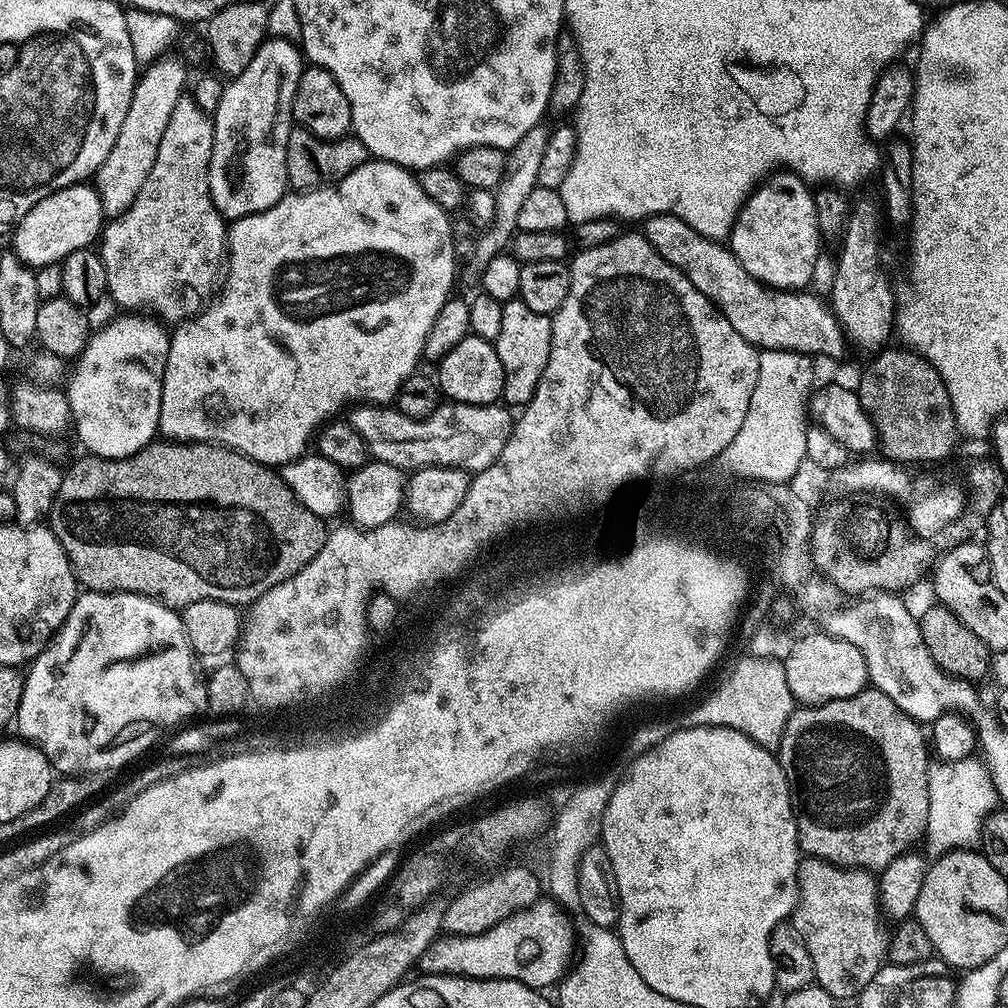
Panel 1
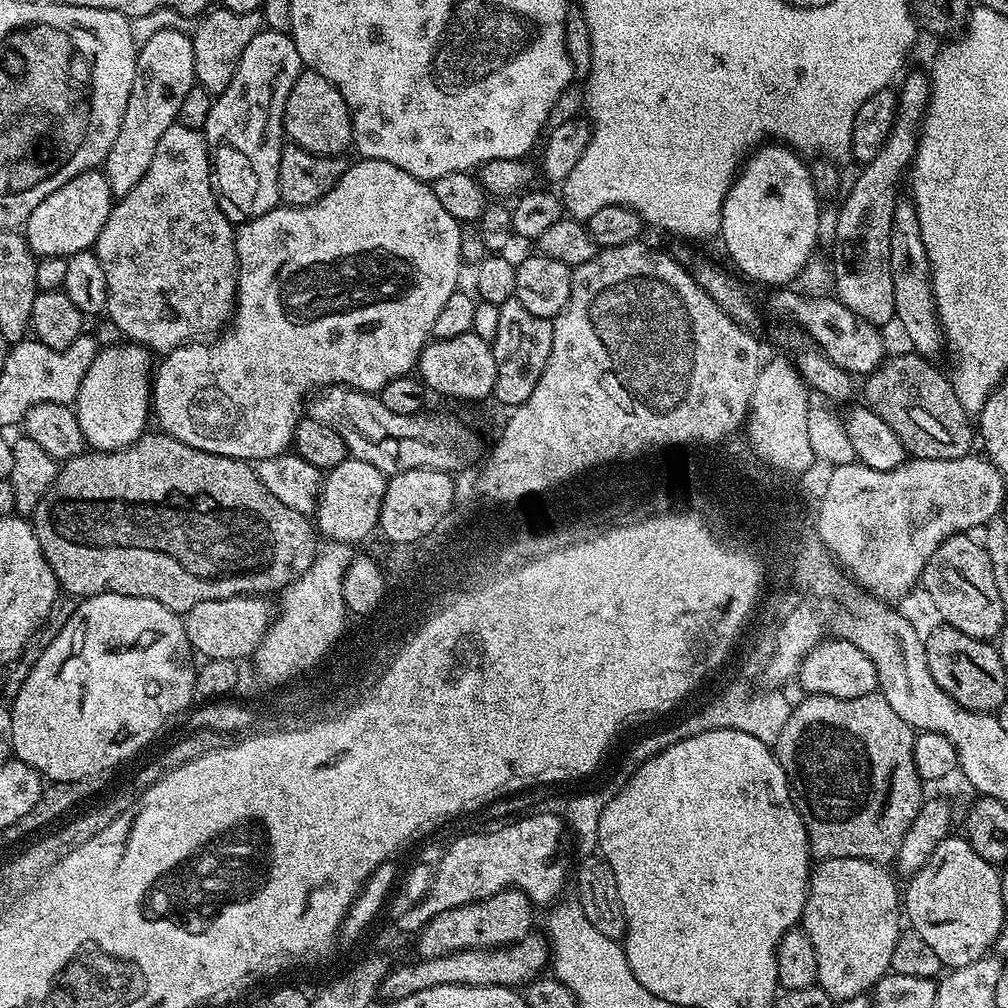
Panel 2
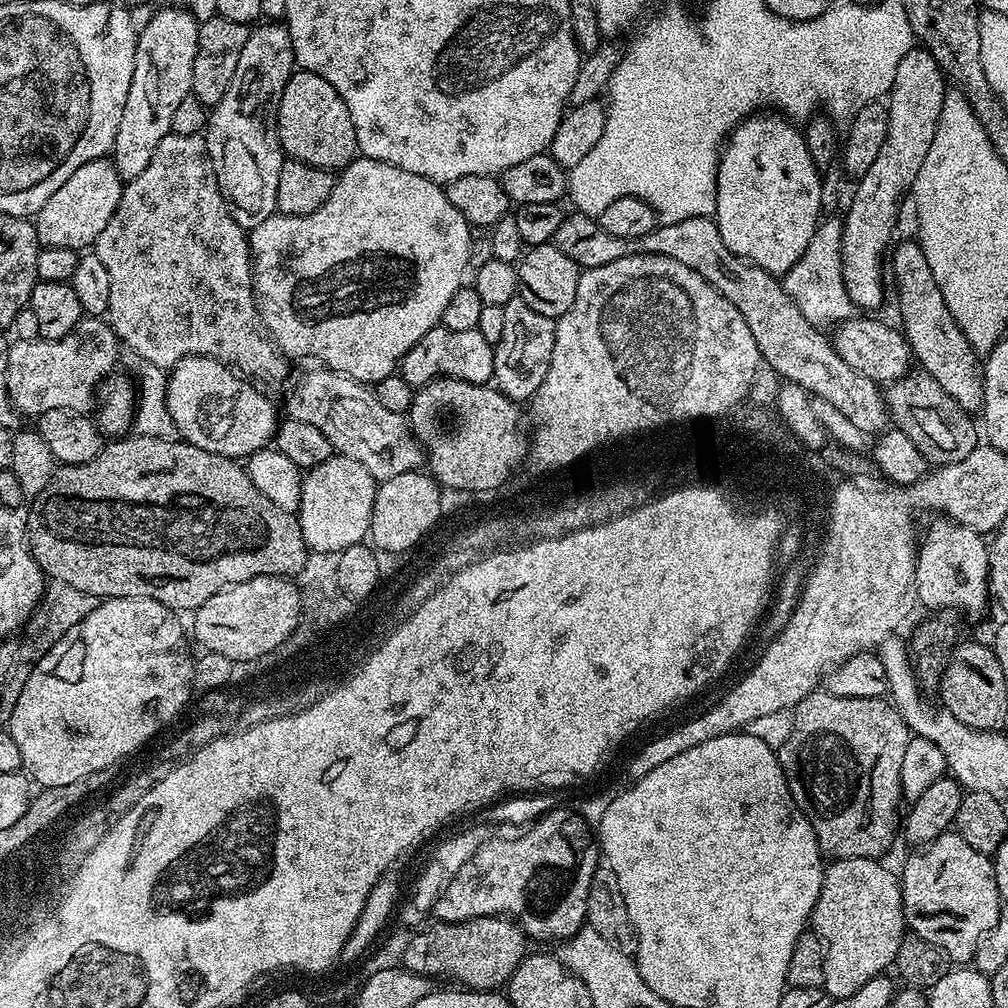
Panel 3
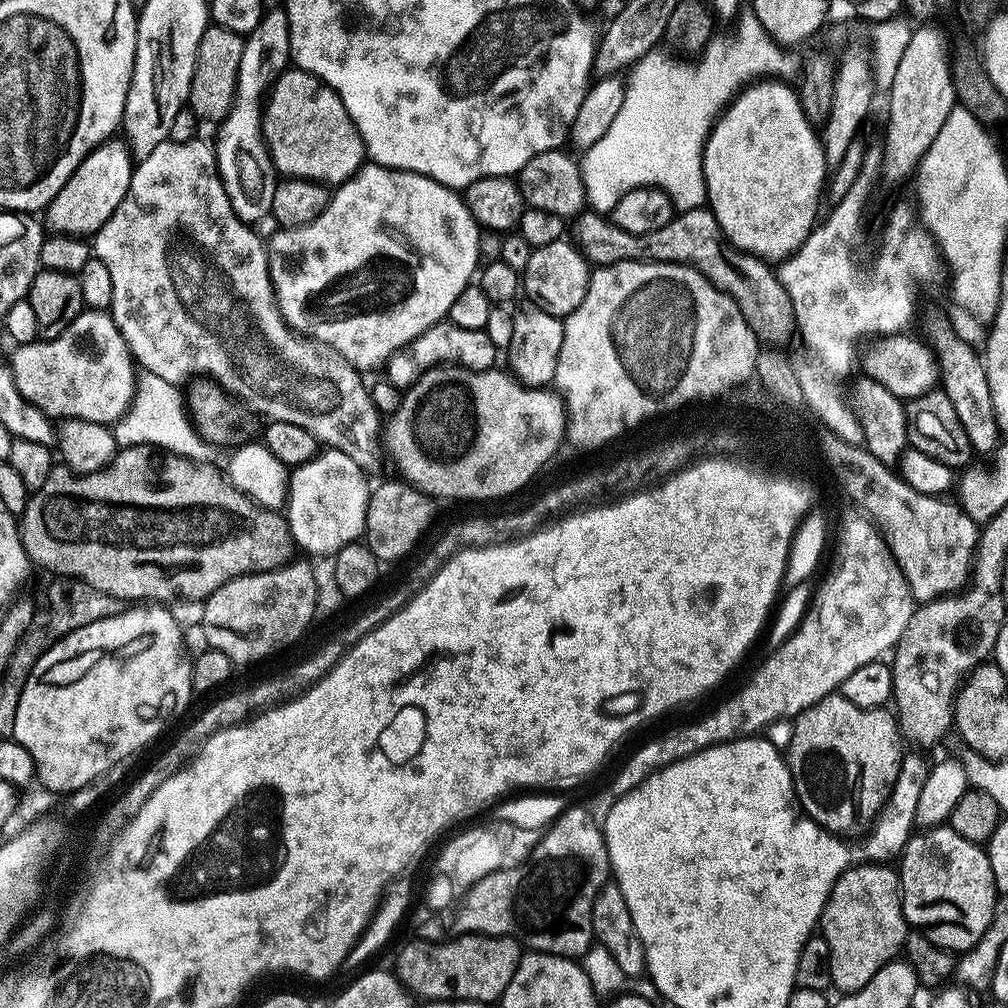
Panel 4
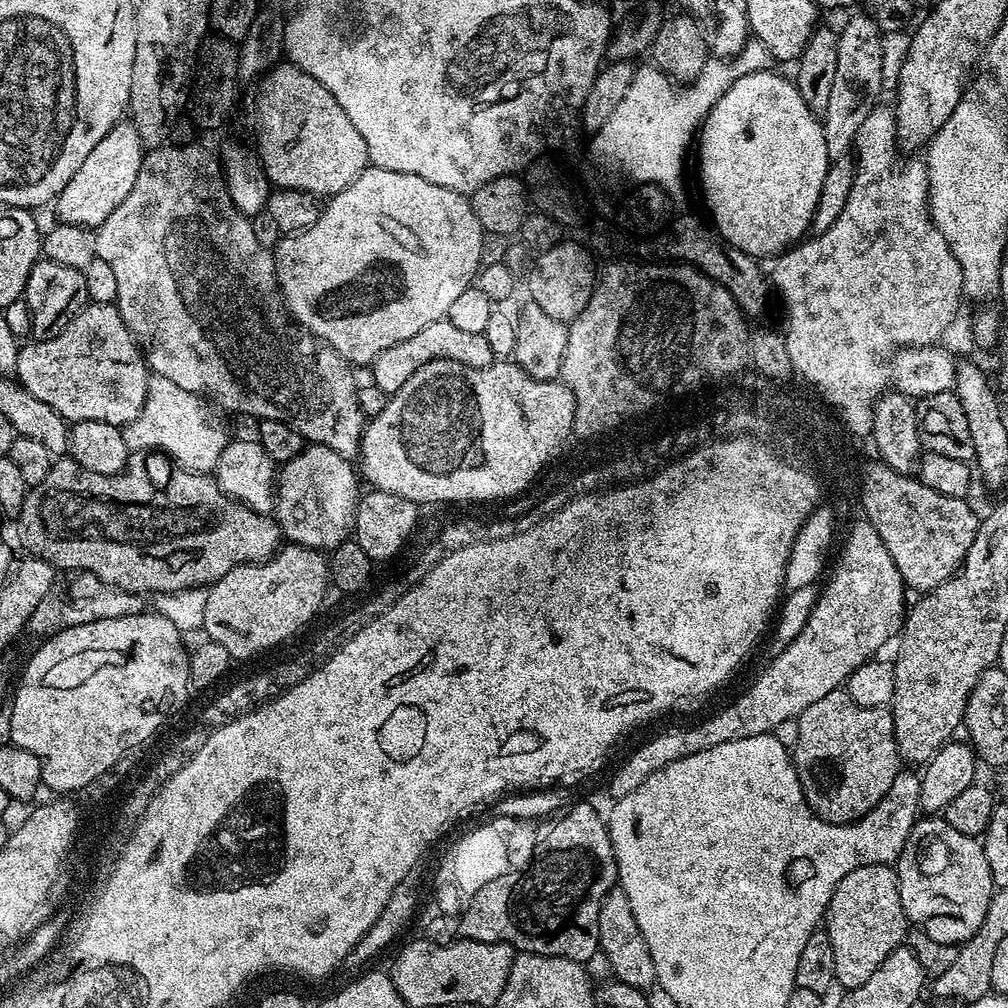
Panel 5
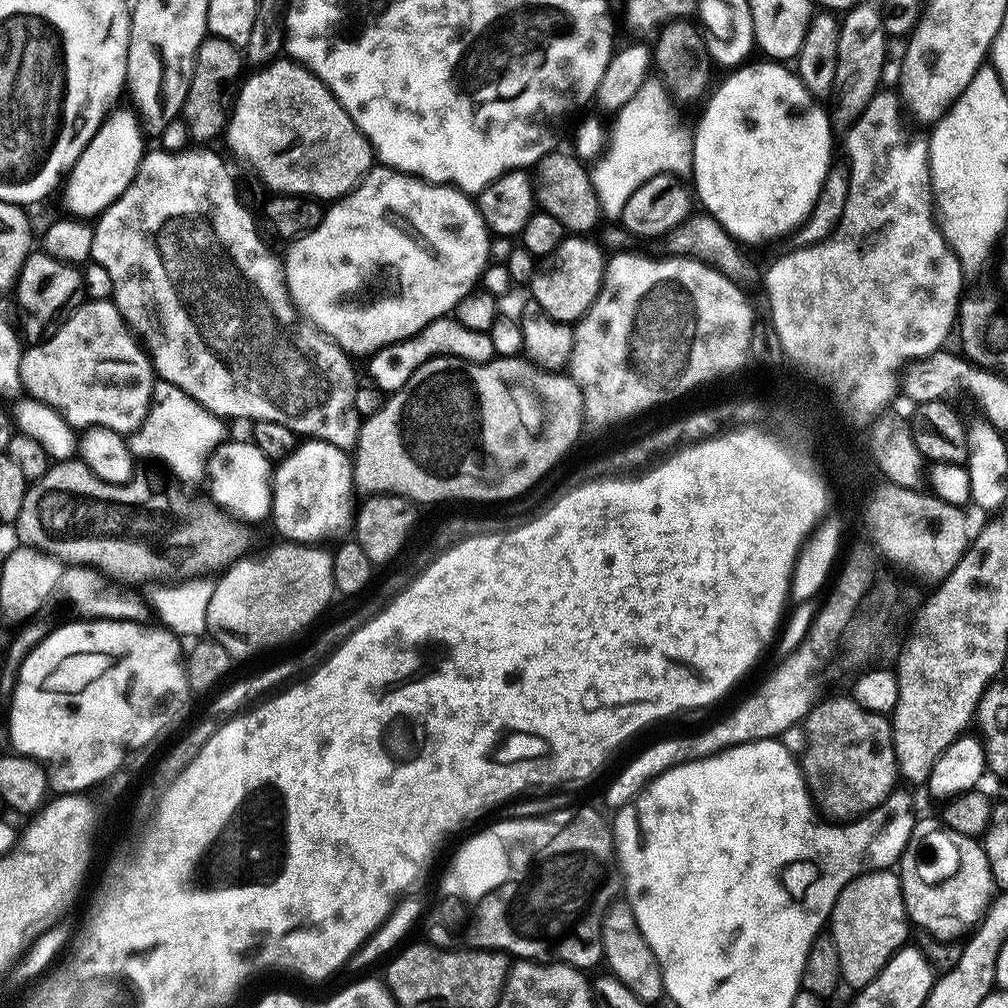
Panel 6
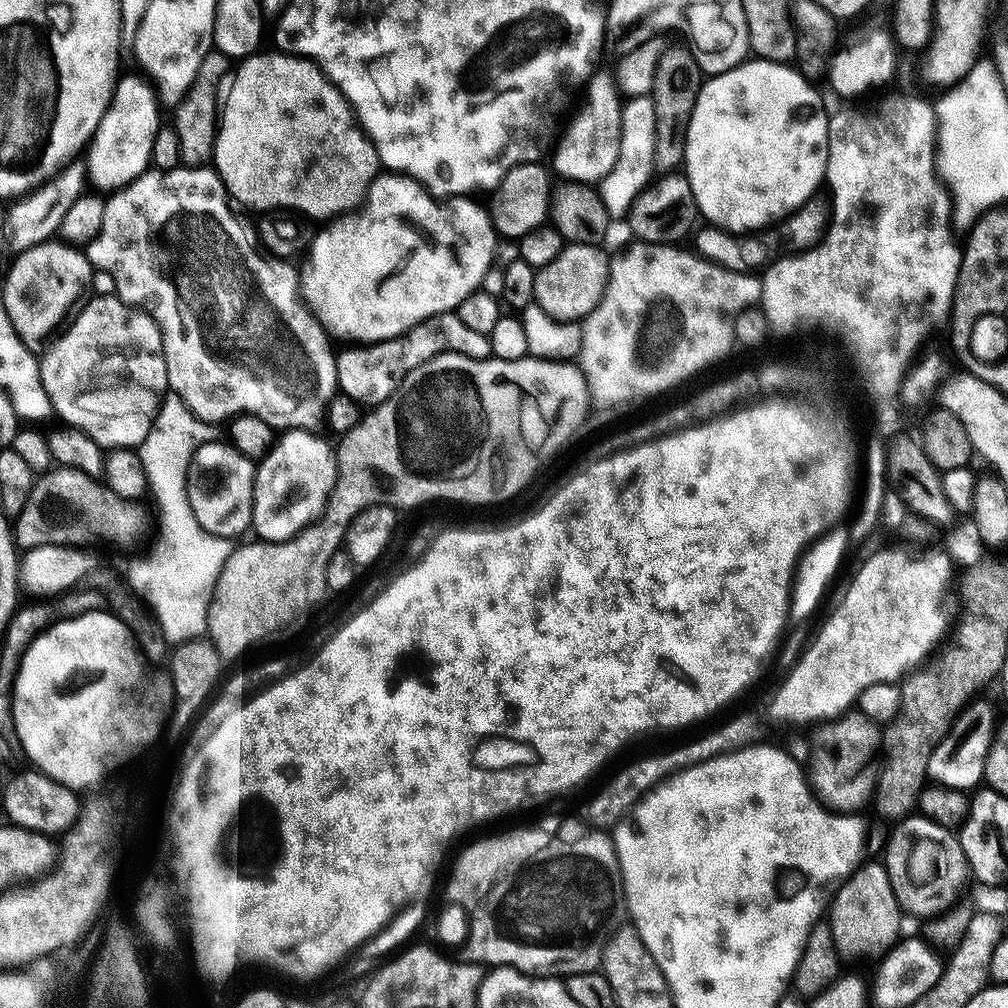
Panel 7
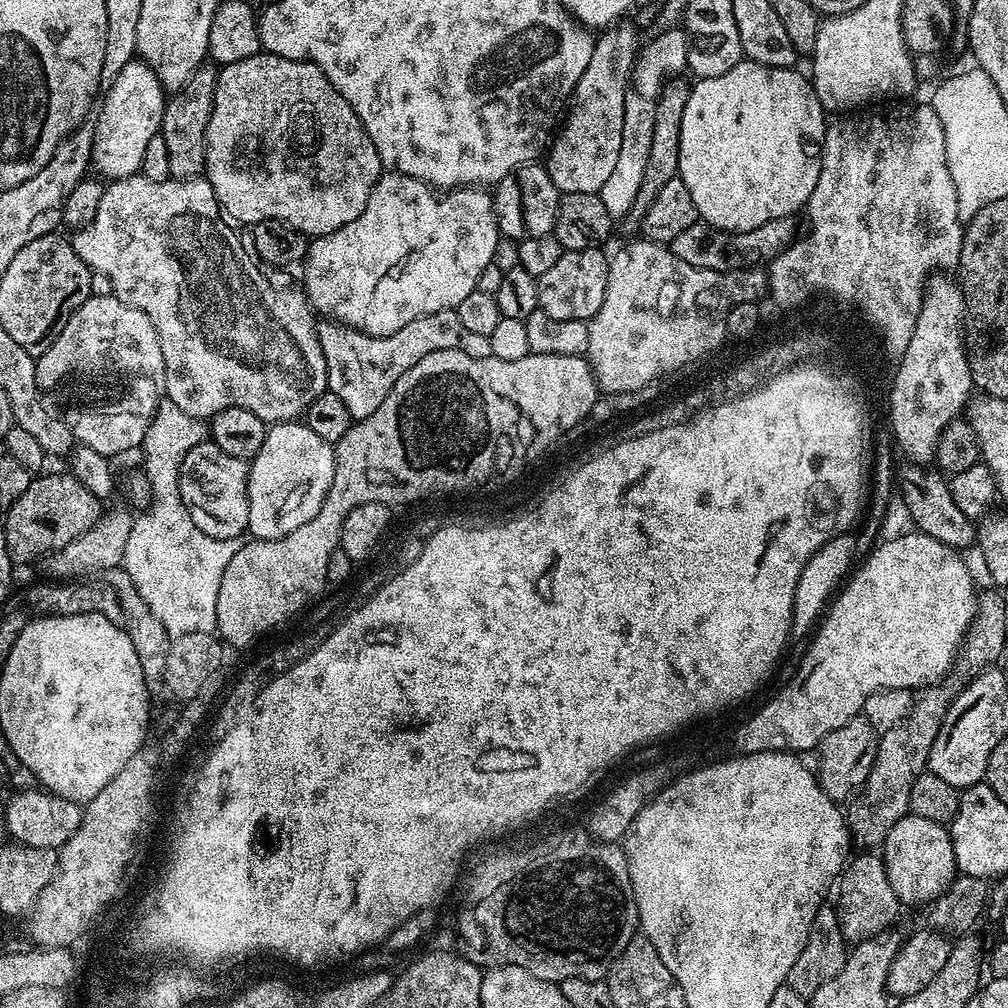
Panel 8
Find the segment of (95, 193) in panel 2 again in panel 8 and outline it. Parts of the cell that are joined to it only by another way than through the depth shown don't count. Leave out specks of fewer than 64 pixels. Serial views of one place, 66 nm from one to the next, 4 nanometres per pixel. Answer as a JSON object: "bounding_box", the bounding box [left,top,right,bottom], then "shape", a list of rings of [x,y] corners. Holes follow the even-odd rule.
{"bounding_box":[92,58,166,181],"shape":[[[136,58],[121,70],[117,80],[111,81],[107,88],[103,93],[104,105],[100,113],[99,108],[95,113],[92,164],[101,172],[101,177],[108,176],[109,181],[122,180],[141,171],[147,143],[161,131],[164,123],[166,93],[151,66]]]}

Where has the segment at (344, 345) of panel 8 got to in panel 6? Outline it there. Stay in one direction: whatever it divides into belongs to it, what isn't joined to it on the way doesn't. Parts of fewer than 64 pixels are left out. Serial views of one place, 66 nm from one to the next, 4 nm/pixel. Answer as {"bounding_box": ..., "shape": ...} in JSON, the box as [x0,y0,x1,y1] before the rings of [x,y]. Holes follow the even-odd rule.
{"bounding_box":[366,315,496,394],"shape":[[[451,315],[439,316],[434,322],[430,322],[422,330],[418,330],[418,334],[388,344],[385,348],[371,353],[366,360],[368,376],[373,380],[369,381],[384,394],[394,393],[408,381],[410,374],[414,374],[414,370],[418,370],[418,366],[422,366],[428,360],[433,360],[435,356],[453,356],[459,360],[484,364],[496,356],[496,351],[489,333],[470,330],[466,326],[462,326],[462,322],[458,322]]]}

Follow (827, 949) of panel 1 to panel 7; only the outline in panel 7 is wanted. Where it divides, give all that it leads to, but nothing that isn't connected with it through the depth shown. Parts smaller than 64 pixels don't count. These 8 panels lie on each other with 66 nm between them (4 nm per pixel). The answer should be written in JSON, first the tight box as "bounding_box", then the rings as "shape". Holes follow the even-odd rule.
{"bounding_box":[826,863,902,961],"shape":[[[861,863],[860,867],[836,890],[830,901],[826,922],[834,934],[834,946],[841,961],[872,960],[883,957],[901,939],[902,905],[889,869],[880,864]]]}

